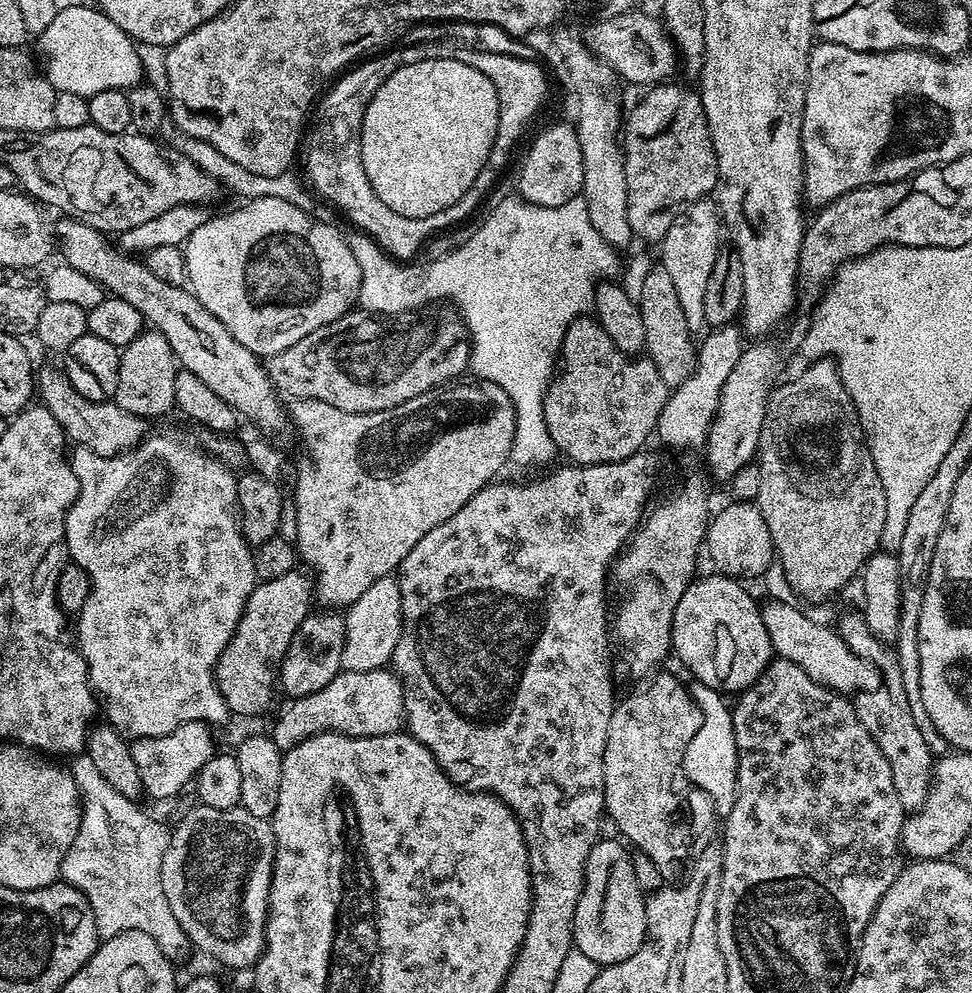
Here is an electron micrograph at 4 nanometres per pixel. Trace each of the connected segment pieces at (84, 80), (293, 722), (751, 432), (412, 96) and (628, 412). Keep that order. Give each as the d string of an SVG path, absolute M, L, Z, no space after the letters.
M84 4L60 10L54 22L38 36L38 42L40 42L39 59L42 61L42 71L57 92L90 97L102 90L127 90L141 83L140 60L132 37L118 26L114 26L114 22L110 22L110 18L106 18L106 14L95 6Z
M379 668L369 672L340 671L322 690L314 694L297 696L291 701L289 708L280 712L276 725L270 729L270 735L277 748L287 750L306 742L306 738L317 736L323 732L341 732L343 736L381 736L401 731L404 719L404 684L395 671Z
M760 338L745 347L734 370L730 370L726 386L722 386L720 391L718 410L708 428L708 438L702 449L703 455L708 455L708 468L714 475L731 478L757 459L766 406L774 385L781 379L780 367L783 364L783 350L772 338Z
M423 60L413 64L401 63L399 66L393 67L386 82L382 82L382 86L378 86L374 98L370 98L360 131L362 166L366 170L366 178L370 178L370 186L374 186L374 194L378 194L378 198L382 198L382 202L386 202L386 206L390 206L390 210L394 210L406 218L426 218L430 214L438 214L442 210L454 206L454 202L458 202L458 198L462 198L462 194L466 194L466 190L470 190L470 186L474 186L478 174L483 170L484 163L488 160L494 146L499 117L500 103L498 94L494 90L494 82L490 82L490 78L486 78L486 74L482 74L482 70L478 70L474 66L466 66L466 62Z
M592 318L575 320L568 327L560 345L559 359L562 367L551 377L544 395L544 417L551 447L569 456L572 459L569 461L576 466L609 464L637 455L648 435L651 437L655 433L656 423L670 395L668 384L662 382L654 362L618 350L618 346L610 342L606 330Z

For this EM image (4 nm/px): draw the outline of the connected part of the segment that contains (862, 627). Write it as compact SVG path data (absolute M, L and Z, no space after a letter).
M859 611L848 612L838 623L841 638L854 650L854 654L868 661L878 673L878 683L871 690L865 690L855 697L854 707L862 726L878 742L878 750L890 762L890 774L894 774L894 790L898 790L905 809L915 810L924 806L928 789L932 787L932 765L934 754L922 739L922 733L910 714L910 702L906 702L906 690L902 686L902 674L896 661L895 651L880 640L866 626Z

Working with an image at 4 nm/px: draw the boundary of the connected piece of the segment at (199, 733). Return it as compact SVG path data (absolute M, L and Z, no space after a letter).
M188 722L168 735L133 741L131 752L145 795L166 800L176 795L187 783L189 785L209 757L215 753L211 732L213 731L207 724Z

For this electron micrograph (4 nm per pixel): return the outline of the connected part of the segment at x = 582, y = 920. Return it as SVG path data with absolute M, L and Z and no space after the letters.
M597 839L588 855L584 889L574 910L574 948L599 966L607 966L630 958L630 954L644 945L647 934L646 896L640 891L638 882L634 882L634 866L629 849L619 839Z

